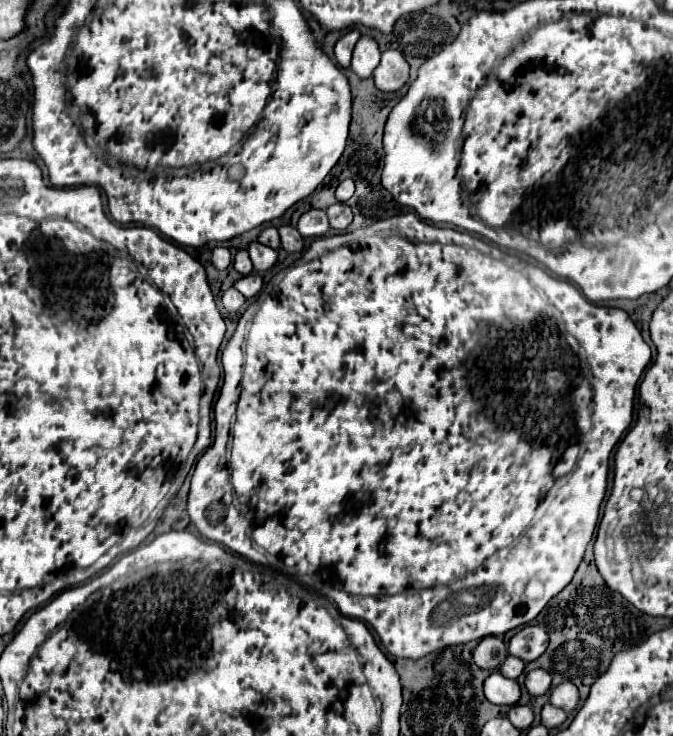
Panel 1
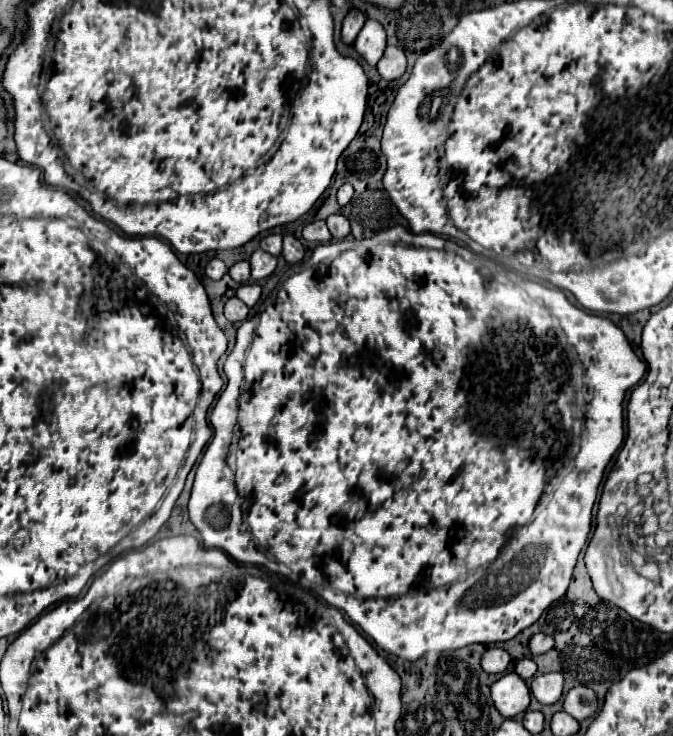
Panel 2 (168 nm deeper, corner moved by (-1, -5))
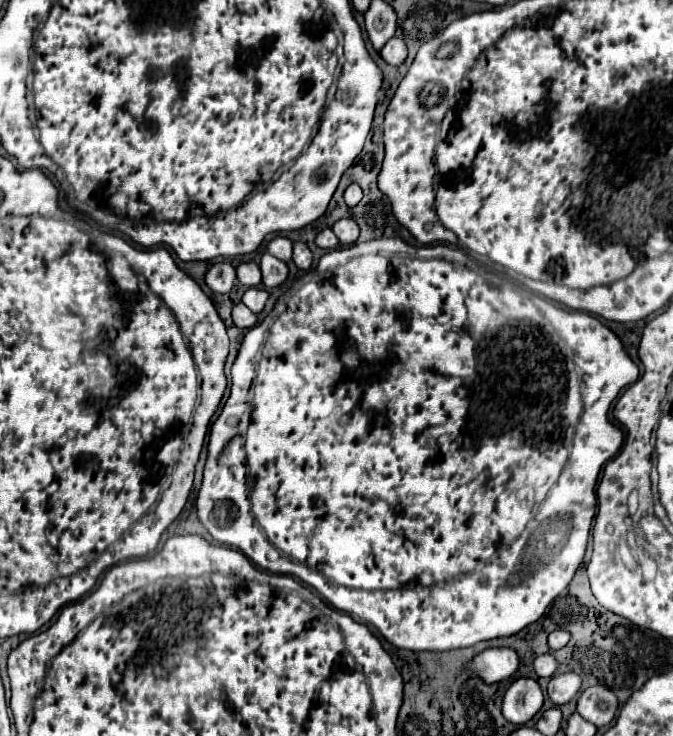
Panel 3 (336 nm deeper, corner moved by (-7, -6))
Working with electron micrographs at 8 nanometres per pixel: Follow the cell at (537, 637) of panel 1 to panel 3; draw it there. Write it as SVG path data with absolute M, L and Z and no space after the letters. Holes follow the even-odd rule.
M562 629L552 631L552 633L548 635L548 647L550 647L550 651L562 649L568 641L570 641L570 633L568 633L568 631L562 631Z

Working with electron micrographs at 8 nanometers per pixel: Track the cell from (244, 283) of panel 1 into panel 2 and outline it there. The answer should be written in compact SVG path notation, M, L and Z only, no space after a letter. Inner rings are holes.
M250 282L250 284L242 284L238 290L236 290L236 296L246 304L246 306L254 306L258 300L260 300L260 286Z

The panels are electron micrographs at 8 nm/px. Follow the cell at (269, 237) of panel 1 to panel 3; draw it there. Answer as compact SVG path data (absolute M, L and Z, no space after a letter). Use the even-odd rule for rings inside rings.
M274 237L268 243L268 253L278 257L280 261L290 261L292 259L292 241L286 237Z

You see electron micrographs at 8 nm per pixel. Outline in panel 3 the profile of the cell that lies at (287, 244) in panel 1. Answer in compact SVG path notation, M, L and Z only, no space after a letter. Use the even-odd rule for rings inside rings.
M296 241L294 243L294 257L292 259L294 259L298 269L310 269L310 265L312 265L312 251L304 243Z

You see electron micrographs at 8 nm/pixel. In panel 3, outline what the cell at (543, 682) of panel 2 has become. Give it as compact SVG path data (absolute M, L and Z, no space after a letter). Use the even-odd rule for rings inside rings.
M562 673L550 677L548 683L548 697L554 705L564 705L568 703L578 691L580 691L580 675L576 673Z

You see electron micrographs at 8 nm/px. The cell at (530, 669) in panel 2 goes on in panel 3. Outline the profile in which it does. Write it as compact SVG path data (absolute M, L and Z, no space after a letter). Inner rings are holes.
M550 653L536 657L534 659L534 673L538 677L552 677L556 673L556 659Z

